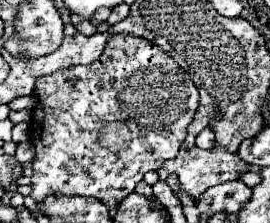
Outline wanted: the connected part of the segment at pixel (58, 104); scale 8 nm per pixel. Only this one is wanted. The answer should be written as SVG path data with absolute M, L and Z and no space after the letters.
M111 35L107 39L107 45L101 53L101 57L97 61L93 61L91 65L85 67L69 67L69 69L59 69L57 73L45 75L37 81L35 85L35 95L37 95L37 107L33 109L33 145L35 145L35 159L33 159L33 177L31 177L31 185L33 185L33 193L31 197L37 199L45 199L49 193L63 193L63 195L81 195L81 197L95 197L99 201L103 201L103 205L117 207L127 195L131 195L137 187L137 183L143 179L143 175L147 171L157 171L167 159L173 159L179 153L181 143L187 137L187 127L193 121L193 115L197 111L199 105L199 91L195 87L195 83L191 81L191 77L157 45L153 45L151 41L143 39L143 37L135 37L135 35Z

